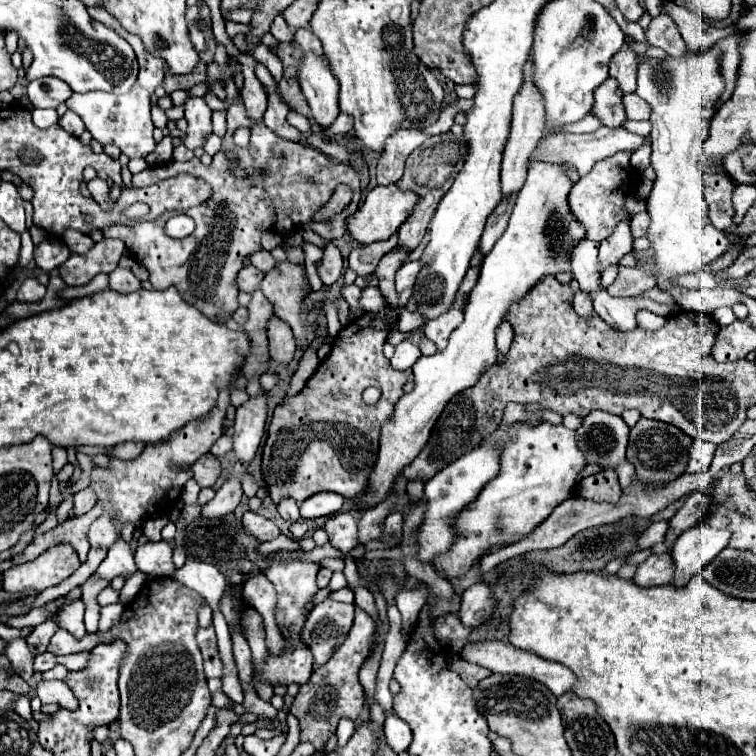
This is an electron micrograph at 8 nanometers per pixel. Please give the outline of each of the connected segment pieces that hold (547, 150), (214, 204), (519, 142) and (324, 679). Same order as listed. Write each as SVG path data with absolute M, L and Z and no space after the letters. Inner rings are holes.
M602 126L600 130L592 132L592 134L554 134L554 138L550 138L550 142L540 142L536 154L538 158L550 158L550 162L570 162L576 166L578 174L584 176L592 170L592 166L598 160L604 160L616 152L636 152L642 144L646 142L644 136L632 134L624 128L608 128Z
M232 104L228 108L228 132L222 138L222 144L234 144L232 134L240 126L248 126L252 136L248 148L234 146L234 160L228 160L220 150L214 154L210 166L204 166L198 158L192 158L188 162L170 162L168 166L146 168L144 172L132 176L132 186L156 184L176 174L192 174L208 182L212 186L212 196L206 202L186 210L186 216L196 222L194 234L186 238L166 236L164 226L172 214L164 214L158 220L140 222L136 226L110 226L102 232L104 238L122 240L126 248L134 252L136 260L150 272L148 280L156 290L166 290L174 284L188 304L196 306L212 320L216 320L218 314L232 314L238 308L236 274L240 272L242 258L246 254L262 250L260 238L264 232L284 234L300 226L310 226L318 236L336 240L346 234L346 218L358 210L360 202L360 180L348 164L328 160L322 152L308 144L280 138L276 132L266 128L262 120L254 122L244 104ZM232 168L256 168L262 172L240 178ZM310 180L316 180L316 184L310 184ZM338 184L352 186L352 202L330 222L314 222L314 212L330 200Z
M526 62L526 82L522 86L522 90L516 94L514 98L514 114L512 114L512 130L510 130L510 138L508 144L504 148L504 160L502 160L502 196L512 196L518 194L518 190L522 188L524 180L526 180L526 172L528 172L528 160L530 154L534 152L540 136L542 136L542 104L538 102L538 98L534 98L534 84L530 82L530 62Z
M356 606L356 618L354 618L354 624L348 632L346 640L342 642L342 646L334 652L334 656L326 664L318 666L312 672L310 682L306 682L306 686L300 686L296 698L290 706L290 712L300 722L300 742L312 742L312 746L318 752L324 750L326 742L336 732L336 726L342 718L358 720L360 714L364 712L364 688L358 680L358 672L372 650L370 646L372 646L374 634L376 634L374 628L376 628L374 618Z

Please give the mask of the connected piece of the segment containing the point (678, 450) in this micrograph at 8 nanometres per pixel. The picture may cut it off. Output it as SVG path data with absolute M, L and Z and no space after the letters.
M640 418L638 424L630 430L626 460L636 468L638 482L648 486L658 486L658 484L672 482L686 472L686 466L690 460L690 454L688 454L690 446L692 446L692 438L682 430L678 430L676 426L660 420Z

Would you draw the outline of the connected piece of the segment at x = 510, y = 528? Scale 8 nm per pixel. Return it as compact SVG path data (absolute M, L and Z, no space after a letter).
M548 422L534 430L518 426L504 446L498 478L488 482L470 508L458 514L458 534L462 534L462 538L454 542L454 550L450 550L450 554L434 568L446 576L460 576L476 564L486 548L500 542L522 540L530 528L534 530L534 526L554 510L554 506L570 498L574 480L584 466L584 454L576 448L574 430Z

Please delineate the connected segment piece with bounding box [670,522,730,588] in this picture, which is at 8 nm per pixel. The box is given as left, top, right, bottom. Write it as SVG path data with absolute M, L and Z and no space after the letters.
M702 522L688 528L672 548L676 570L670 584L676 588L686 586L710 560L714 560L716 554L726 548L728 538L728 530L714 530L702 526Z

